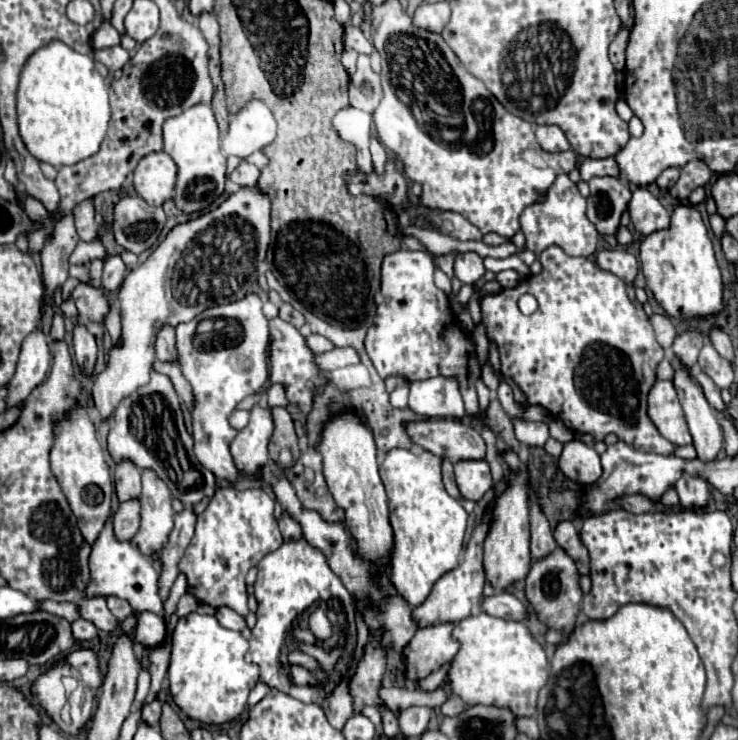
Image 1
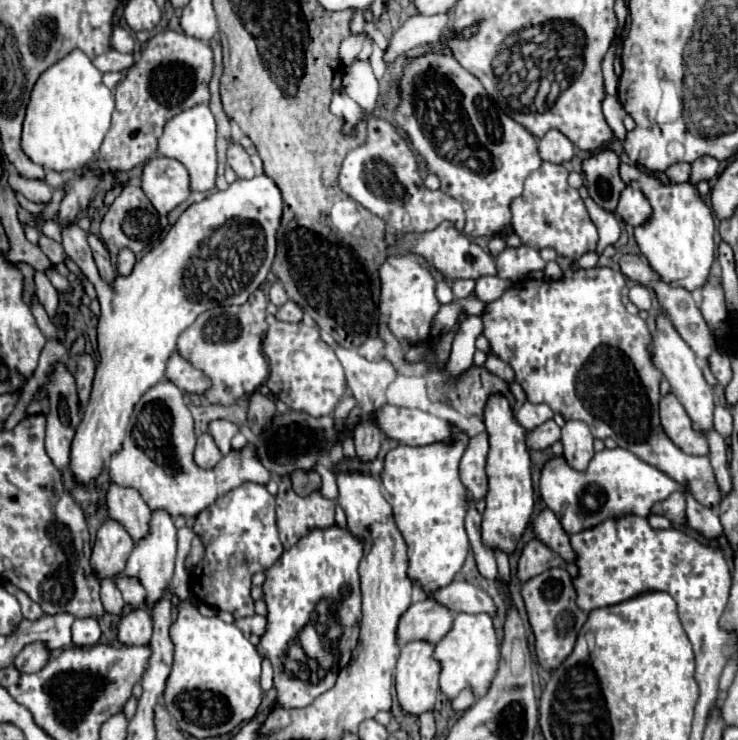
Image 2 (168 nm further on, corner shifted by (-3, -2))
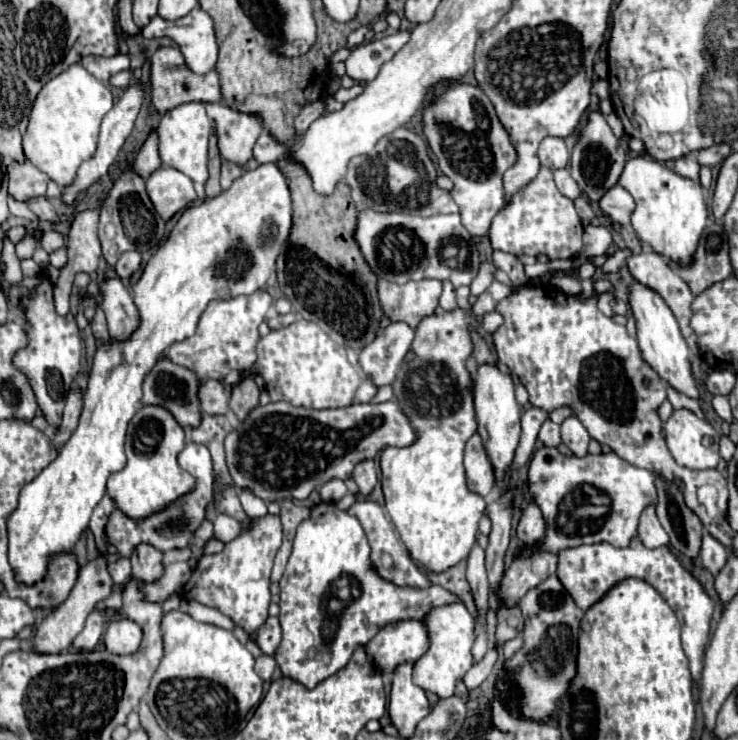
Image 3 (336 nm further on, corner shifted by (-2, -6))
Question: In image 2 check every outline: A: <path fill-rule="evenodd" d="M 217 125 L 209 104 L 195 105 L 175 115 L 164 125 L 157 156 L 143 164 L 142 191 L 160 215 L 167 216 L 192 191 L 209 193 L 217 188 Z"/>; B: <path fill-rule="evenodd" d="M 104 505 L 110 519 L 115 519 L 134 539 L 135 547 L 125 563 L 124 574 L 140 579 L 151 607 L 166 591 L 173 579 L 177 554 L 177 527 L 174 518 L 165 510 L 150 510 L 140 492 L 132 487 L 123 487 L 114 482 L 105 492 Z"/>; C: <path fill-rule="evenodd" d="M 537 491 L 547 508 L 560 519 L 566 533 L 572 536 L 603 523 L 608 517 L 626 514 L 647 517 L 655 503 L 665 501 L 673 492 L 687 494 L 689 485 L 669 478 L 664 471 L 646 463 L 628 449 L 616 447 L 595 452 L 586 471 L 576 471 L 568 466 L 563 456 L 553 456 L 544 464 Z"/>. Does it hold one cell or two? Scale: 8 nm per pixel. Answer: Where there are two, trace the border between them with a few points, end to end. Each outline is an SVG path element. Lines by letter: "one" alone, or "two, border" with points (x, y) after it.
A: two, border (157, 154), (175, 158), (185, 168), (191, 190)
B: two, border (152, 510), (148, 521), (147, 533), (135, 542)
C: one

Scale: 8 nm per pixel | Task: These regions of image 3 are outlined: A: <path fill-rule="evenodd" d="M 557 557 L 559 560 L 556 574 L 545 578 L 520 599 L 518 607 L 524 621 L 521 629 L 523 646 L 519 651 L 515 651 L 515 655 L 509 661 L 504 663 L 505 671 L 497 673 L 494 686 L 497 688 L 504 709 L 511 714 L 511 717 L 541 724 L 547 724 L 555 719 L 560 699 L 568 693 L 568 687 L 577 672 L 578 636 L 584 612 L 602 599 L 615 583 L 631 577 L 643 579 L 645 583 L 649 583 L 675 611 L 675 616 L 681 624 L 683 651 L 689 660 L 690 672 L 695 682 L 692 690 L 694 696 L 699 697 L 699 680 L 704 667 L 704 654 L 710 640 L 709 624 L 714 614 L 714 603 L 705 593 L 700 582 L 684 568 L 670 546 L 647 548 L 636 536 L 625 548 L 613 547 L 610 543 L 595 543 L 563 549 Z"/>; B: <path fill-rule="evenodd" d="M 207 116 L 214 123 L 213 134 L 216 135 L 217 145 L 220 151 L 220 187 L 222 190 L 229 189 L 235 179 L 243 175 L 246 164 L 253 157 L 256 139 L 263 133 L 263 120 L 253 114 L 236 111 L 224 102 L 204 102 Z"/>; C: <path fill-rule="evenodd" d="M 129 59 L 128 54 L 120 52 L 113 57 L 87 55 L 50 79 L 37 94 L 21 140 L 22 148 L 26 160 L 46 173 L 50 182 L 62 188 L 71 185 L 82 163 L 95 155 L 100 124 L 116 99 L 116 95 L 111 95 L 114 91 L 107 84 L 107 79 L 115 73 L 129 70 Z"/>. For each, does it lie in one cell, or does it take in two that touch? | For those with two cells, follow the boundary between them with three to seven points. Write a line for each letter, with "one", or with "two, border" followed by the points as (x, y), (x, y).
A: two, border (556, 574), (556, 577), (574, 602), (584, 611)
B: two, border (220, 158), (234, 161), (244, 170)
C: two, border (78, 63), (96, 78), (106, 83)

